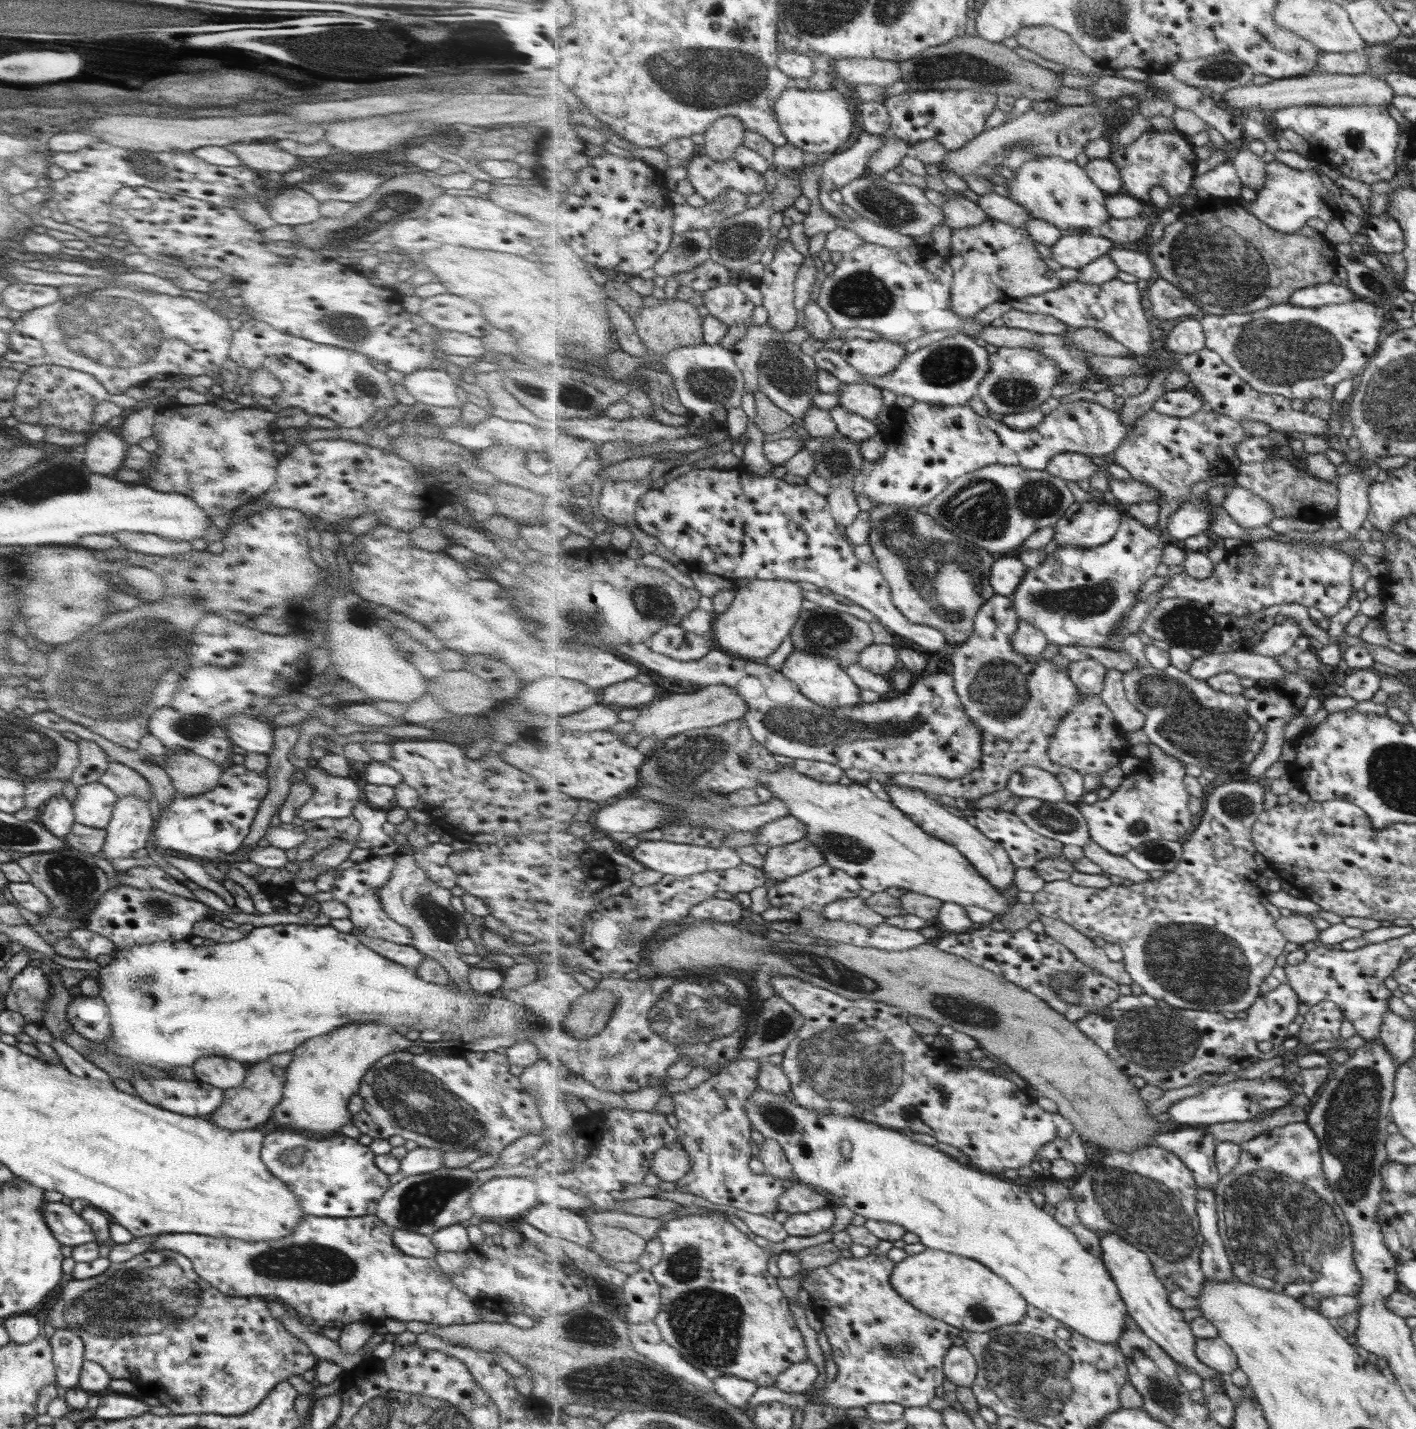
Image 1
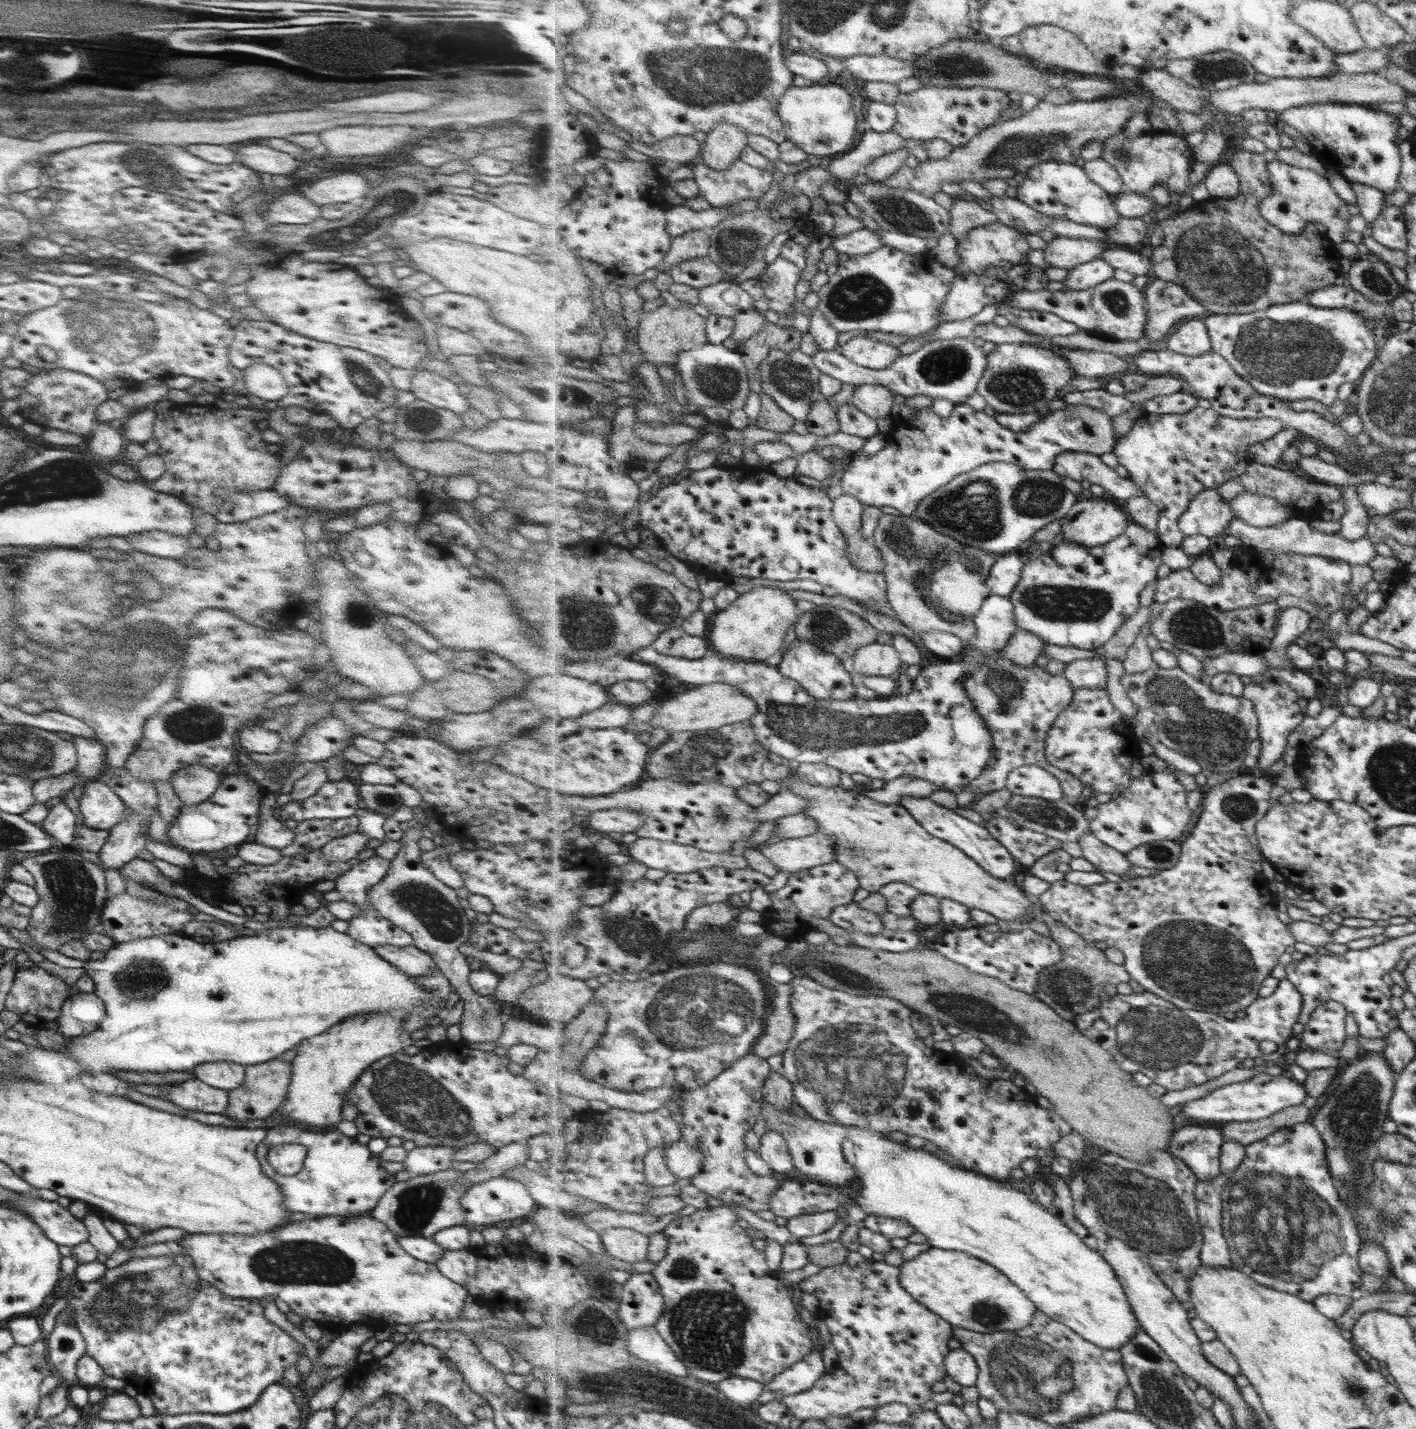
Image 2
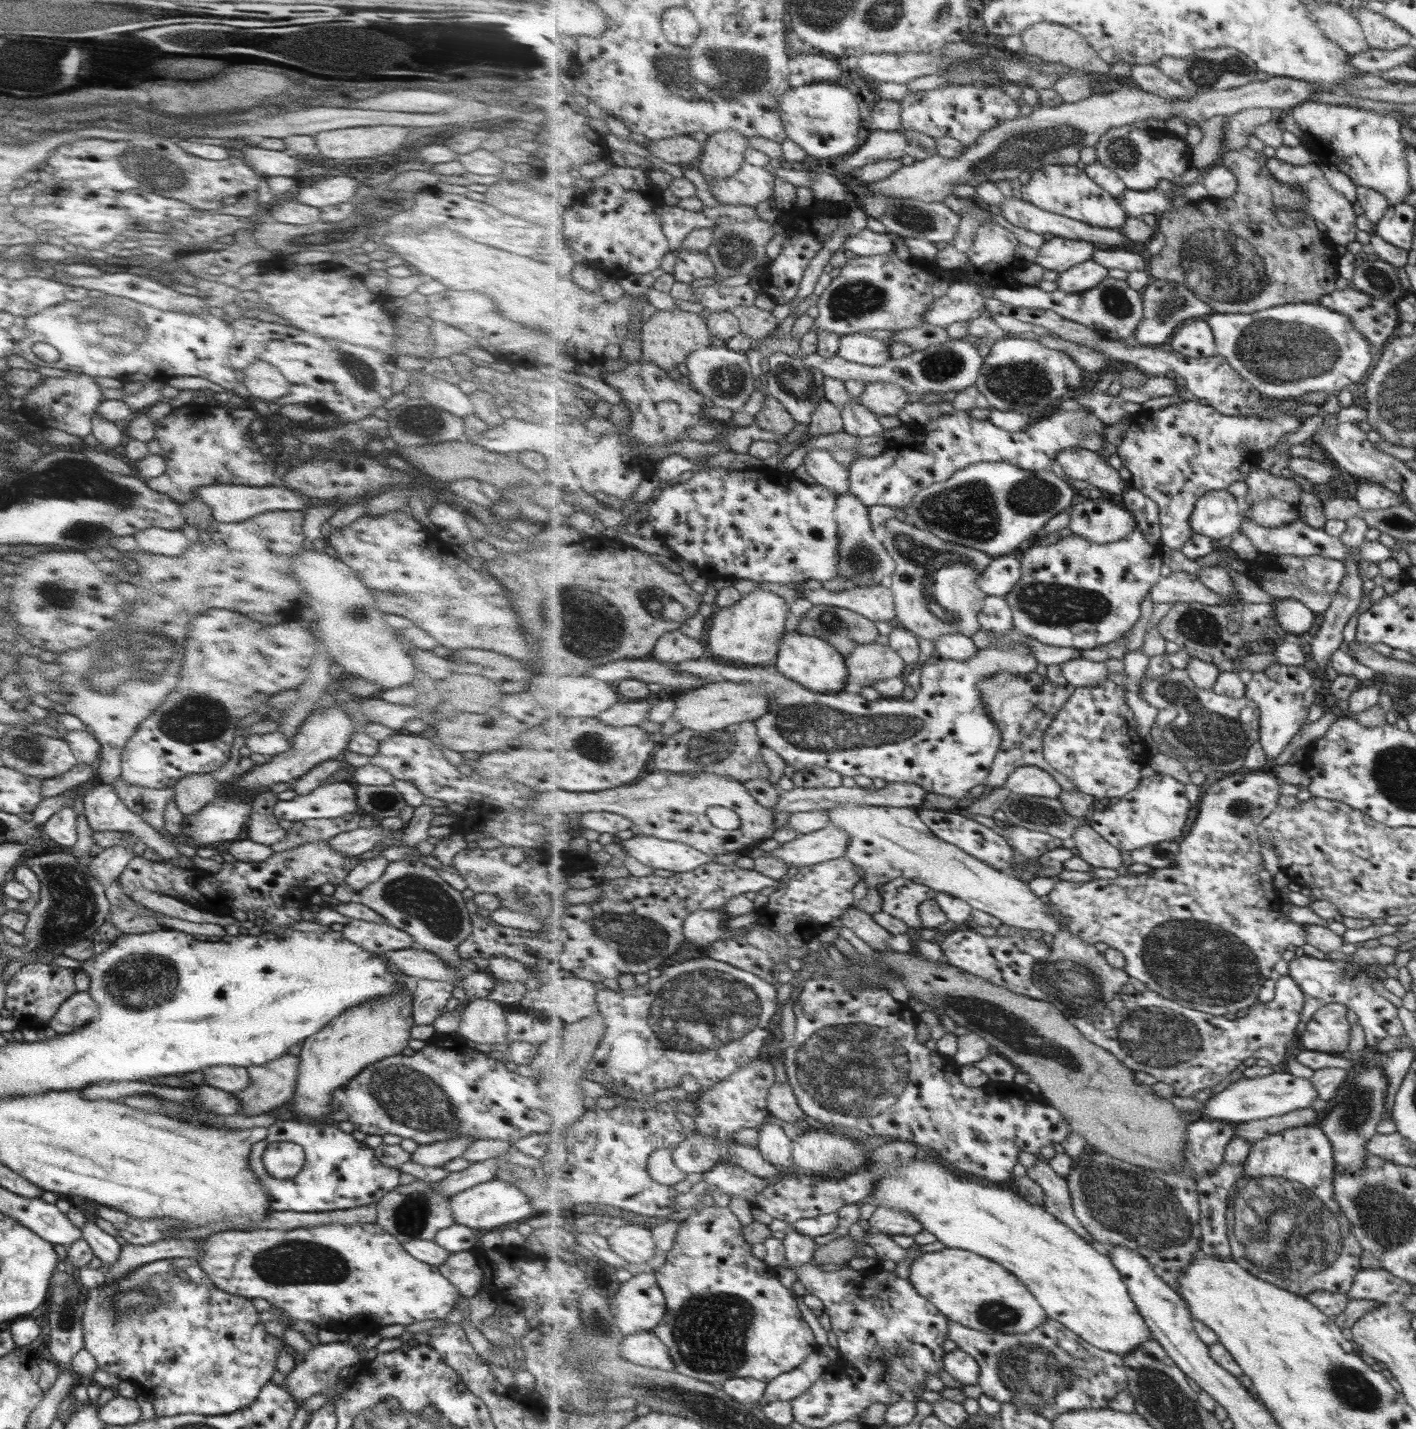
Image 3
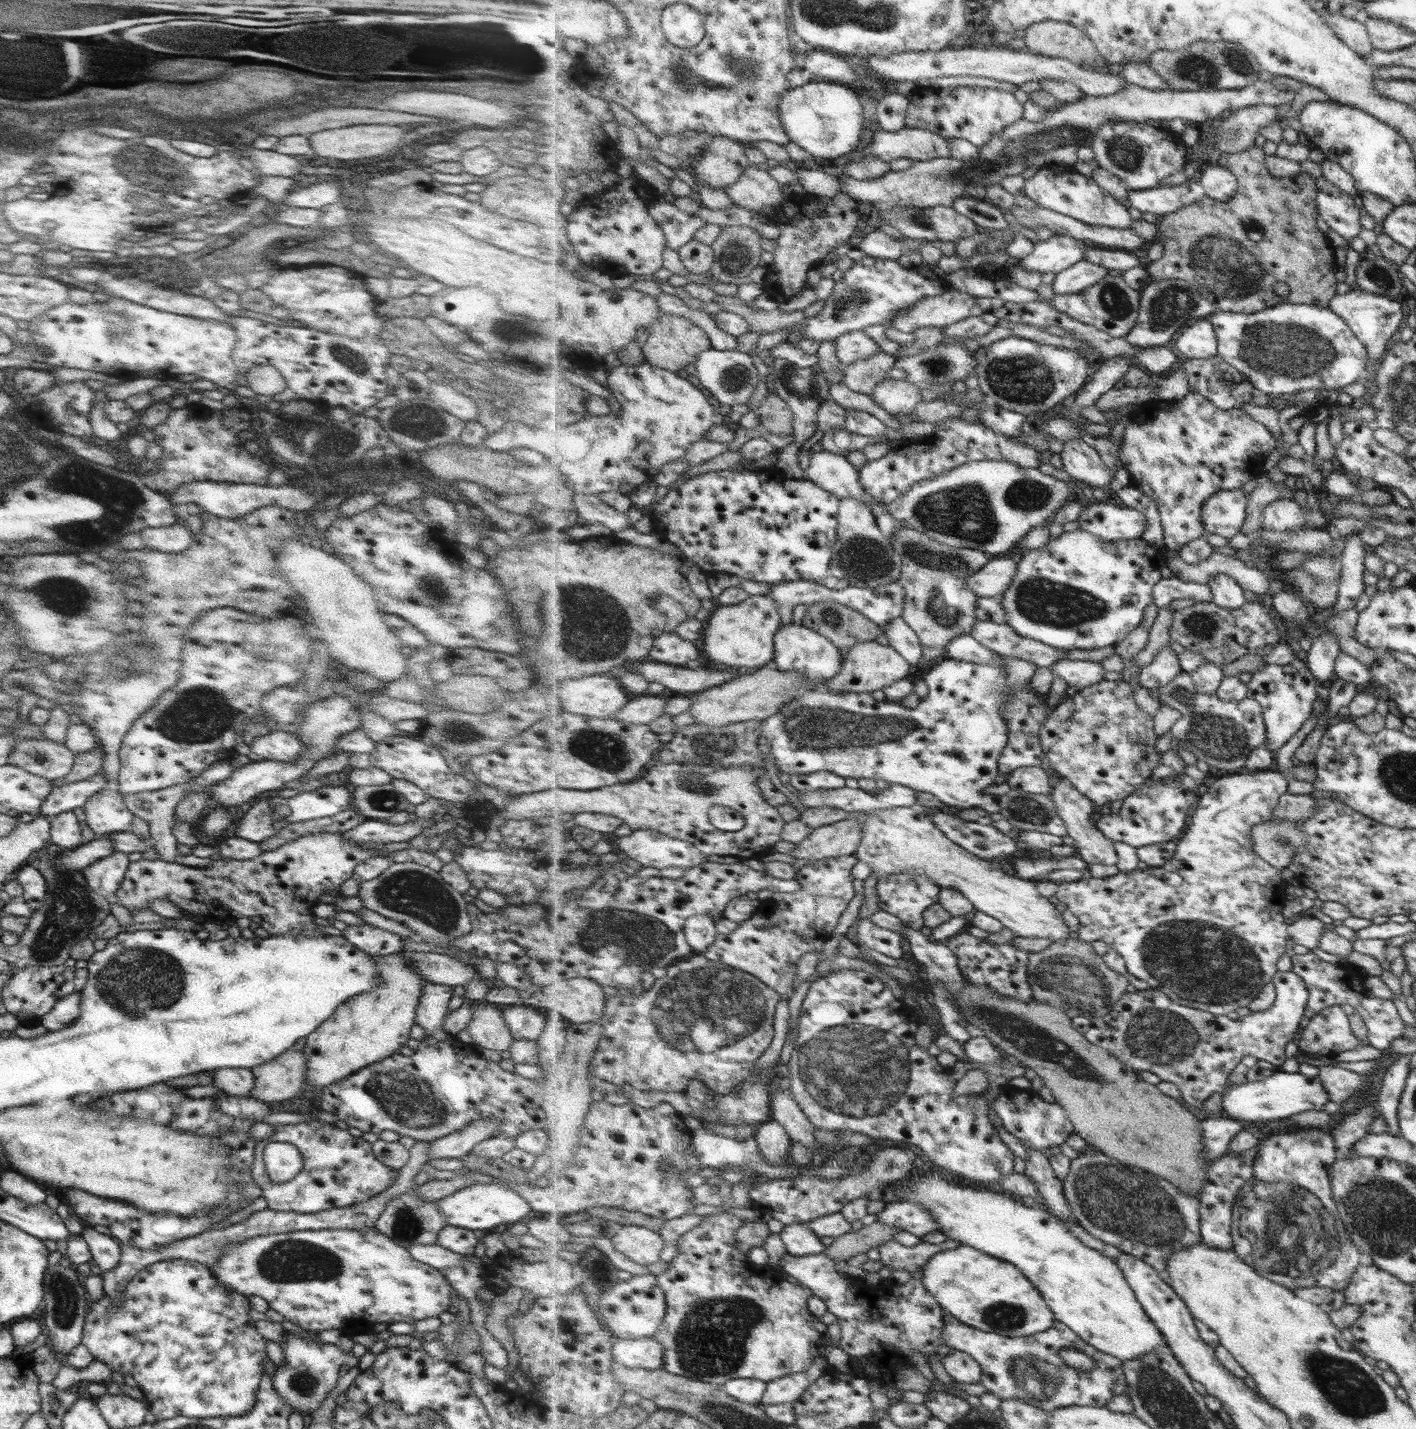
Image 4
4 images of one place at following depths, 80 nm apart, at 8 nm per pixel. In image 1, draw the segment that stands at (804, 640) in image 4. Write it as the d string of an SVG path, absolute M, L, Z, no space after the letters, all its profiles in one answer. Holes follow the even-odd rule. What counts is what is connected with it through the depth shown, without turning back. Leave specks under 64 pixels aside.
M795 649L793 654L787 658L787 662L783 664L780 672L796 682L797 686L800 686L800 691L810 701L826 707L854 707L862 703L860 686L855 684L851 676L840 666L839 661L801 651Z

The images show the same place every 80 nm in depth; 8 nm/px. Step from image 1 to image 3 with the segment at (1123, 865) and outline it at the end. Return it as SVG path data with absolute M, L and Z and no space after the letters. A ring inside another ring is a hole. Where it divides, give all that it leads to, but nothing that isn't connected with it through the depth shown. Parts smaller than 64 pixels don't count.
M1088 822L1079 825L1074 832L1078 855L1097 868L1112 868L1118 871L1124 863L1120 848L1105 840Z

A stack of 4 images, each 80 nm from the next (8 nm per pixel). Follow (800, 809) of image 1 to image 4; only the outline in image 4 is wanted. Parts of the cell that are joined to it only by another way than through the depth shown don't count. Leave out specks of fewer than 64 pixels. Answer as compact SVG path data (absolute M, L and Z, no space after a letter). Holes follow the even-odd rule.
M893 807L871 812L848 812L846 819L857 819L862 824L863 838L855 856L871 868L871 874L877 880L893 874L927 876L942 889L961 891L977 911L994 916L1017 936L1050 938L1053 942L1074 936L1063 910L1040 893L1035 881L1009 876L994 863L965 850L953 842L927 813L910 807Z

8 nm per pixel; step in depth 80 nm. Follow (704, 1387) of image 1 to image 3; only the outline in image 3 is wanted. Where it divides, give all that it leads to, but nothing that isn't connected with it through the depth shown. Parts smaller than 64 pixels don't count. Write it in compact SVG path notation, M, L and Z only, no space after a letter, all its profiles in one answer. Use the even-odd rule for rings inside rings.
M651 1331L641 1332L625 1337L620 1344L621 1356L641 1366L653 1369L676 1371L669 1347Z

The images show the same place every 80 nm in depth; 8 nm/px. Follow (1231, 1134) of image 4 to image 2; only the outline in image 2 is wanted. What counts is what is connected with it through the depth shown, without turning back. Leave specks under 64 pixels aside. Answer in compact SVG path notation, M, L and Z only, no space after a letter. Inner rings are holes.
M1193 1124L1173 1133L1167 1151L1182 1158L1197 1178L1208 1181L1222 1173L1221 1147L1225 1145L1219 1124Z

